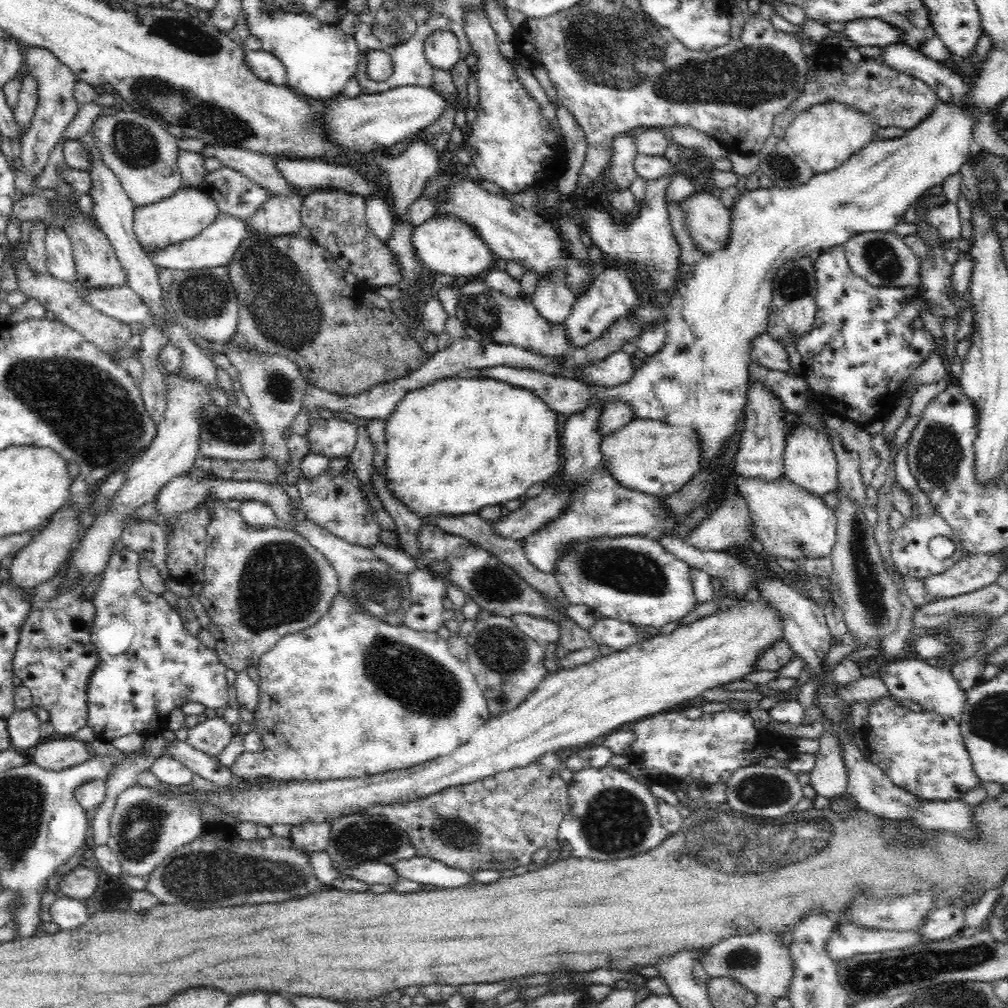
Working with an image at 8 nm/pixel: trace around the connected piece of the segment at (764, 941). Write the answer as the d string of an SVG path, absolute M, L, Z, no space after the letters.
M754 932L746 936L726 938L700 954L700 966L712 978L731 976L742 983L744 988L757 994L761 1002L770 1003L774 998L786 997L786 990L792 978L788 948L780 943L772 932Z

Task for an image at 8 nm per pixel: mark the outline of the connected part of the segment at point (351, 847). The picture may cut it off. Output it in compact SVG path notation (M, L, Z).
M352 814L336 818L329 822L331 832L326 846L326 855L336 868L352 867L359 864L383 863L394 866L400 860L411 860L415 856L415 849L410 845L406 832L396 825L388 823L385 816L366 814Z

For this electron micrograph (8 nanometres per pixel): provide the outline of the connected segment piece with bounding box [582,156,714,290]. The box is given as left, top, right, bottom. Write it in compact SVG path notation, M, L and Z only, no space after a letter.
M706 156L683 159L678 158L672 164L672 170L666 172L664 176L656 180L646 181L644 202L646 206L640 208L638 216L632 220L624 220L618 222L612 214L608 214L606 210L586 210L582 212L584 218L584 228L588 230L588 234L593 238L593 246L598 247L602 254L608 254L610 258L620 258L620 262L632 262L632 264L640 264L646 266L648 276L654 282L654 290L670 290L668 286L676 286L678 282L678 248L675 236L672 236L672 227L669 221L669 212L666 212L666 203L664 203L664 194L670 186L670 182L678 175L684 175L688 172L695 174L709 174L714 170L713 161Z

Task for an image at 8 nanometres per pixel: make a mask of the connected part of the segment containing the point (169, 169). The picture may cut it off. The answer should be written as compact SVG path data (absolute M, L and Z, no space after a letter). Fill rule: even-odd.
M118 111L114 116L98 115L93 120L92 132L104 164L118 177L124 192L136 207L168 198L184 186L176 164L177 138L156 121L136 111Z

